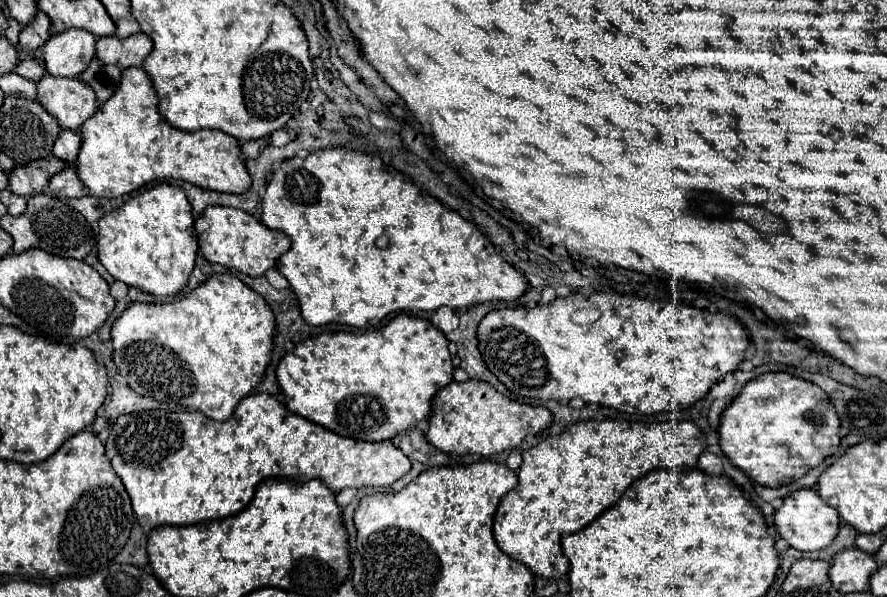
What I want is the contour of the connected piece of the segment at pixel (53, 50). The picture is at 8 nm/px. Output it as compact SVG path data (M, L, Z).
M85 30L53 34L43 46L45 70L53 76L77 78L95 56L95 38Z

